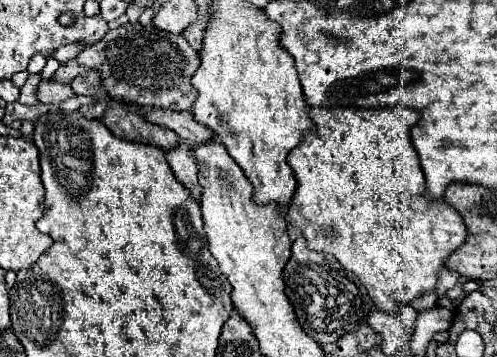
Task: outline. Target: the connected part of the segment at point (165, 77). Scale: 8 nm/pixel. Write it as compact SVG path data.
M126 23L108 31L102 41L84 49L76 59L62 63L52 79L58 83L72 83L72 79L80 73L96 69L112 99L170 111L190 111L198 97L190 79L198 67L200 55L182 35L162 33L152 25L142 27L140 23Z

